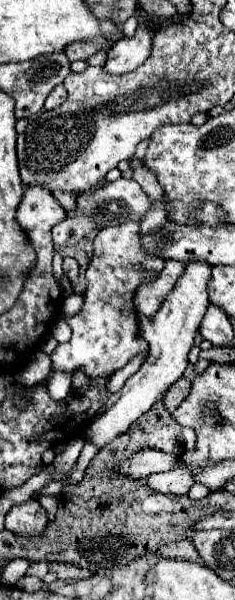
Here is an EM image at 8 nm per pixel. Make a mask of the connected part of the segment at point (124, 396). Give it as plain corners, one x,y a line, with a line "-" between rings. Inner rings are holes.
187,263
183,277
177,281
177,287
173,293
163,301
159,313
155,317
139,317
139,329
143,339
149,343
149,357
141,365
141,369
131,375
125,383
125,387
117,393
113,393
101,415
89,421
89,425
83,429
85,441
93,441
97,449
101,451
111,439
123,435
127,427
139,415
147,413
147,409
153,407
159,395
163,395
187,369
187,355
193,347
193,337
197,333
197,327
209,307
209,297
207,297
207,281
211,277
211,265
207,263

